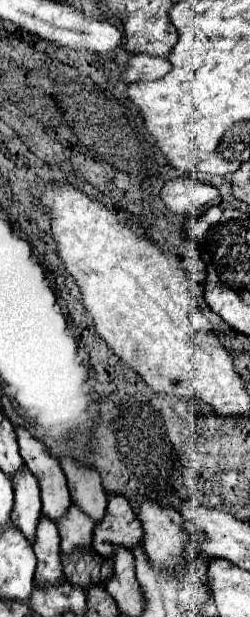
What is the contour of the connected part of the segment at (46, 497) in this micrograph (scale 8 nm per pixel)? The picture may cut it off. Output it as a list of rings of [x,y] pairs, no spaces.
[[[16,427],[20,455],[28,469],[34,473],[40,485],[42,497],[42,515],[58,521],[62,513],[70,507],[70,491],[66,487],[66,477],[56,457],[48,453],[48,447],[30,435],[28,429]]]

